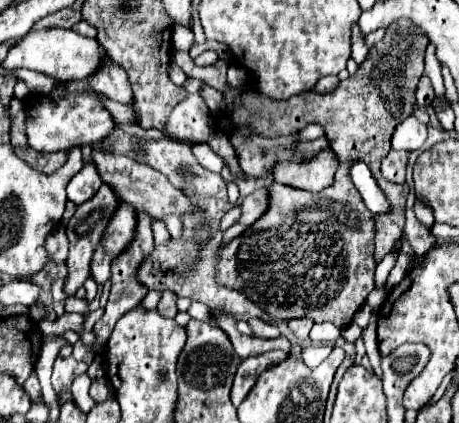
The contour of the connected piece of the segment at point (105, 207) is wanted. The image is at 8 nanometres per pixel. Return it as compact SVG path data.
M102 184L100 190L84 204L78 206L76 214L72 216L72 220L68 222L68 228L66 228L66 234L68 234L68 240L70 240L70 254L68 254L68 280L66 280L66 292L72 296L84 282L86 278L90 276L90 262L92 262L92 256L94 256L94 250L96 246L102 242L102 234L106 230L106 226L110 224L114 212L118 210L118 206L122 204L122 198L114 192L114 188L110 184Z

